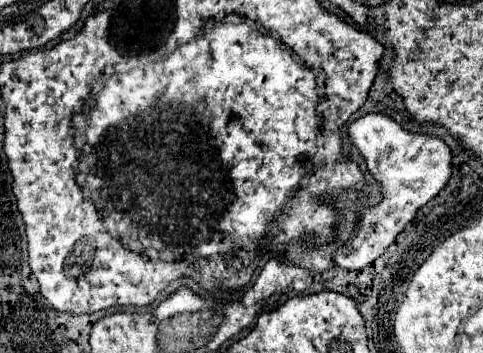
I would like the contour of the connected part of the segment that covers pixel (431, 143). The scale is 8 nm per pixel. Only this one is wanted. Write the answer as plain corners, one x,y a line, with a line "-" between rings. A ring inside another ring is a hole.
365,114
351,122
347,128
351,144
365,160
373,178
381,184
381,202
373,208
361,210
359,228
353,236
335,250
333,262
347,270
361,270
369,266
383,250
393,244
397,234
415,218
417,210
439,194
439,190
451,178
451,150
433,136
409,134
395,120
385,114

